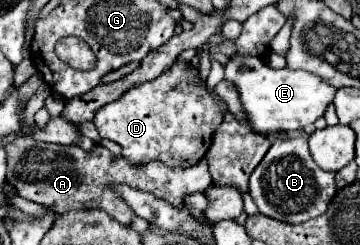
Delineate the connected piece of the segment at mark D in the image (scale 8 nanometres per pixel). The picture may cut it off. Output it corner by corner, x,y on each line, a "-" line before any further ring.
176,60
156,80
134,86
116,102
102,106
92,122
102,138
122,146
122,156
132,164
162,160
170,166
192,166
204,158
222,116
206,86
198,84
198,70
190,68
188,61

